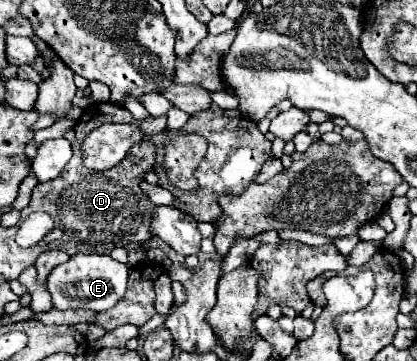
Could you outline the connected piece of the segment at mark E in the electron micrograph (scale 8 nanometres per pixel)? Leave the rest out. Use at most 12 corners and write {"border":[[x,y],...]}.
{"border":[[71,255],[47,275],[55,309],[111,309],[127,265]]}

